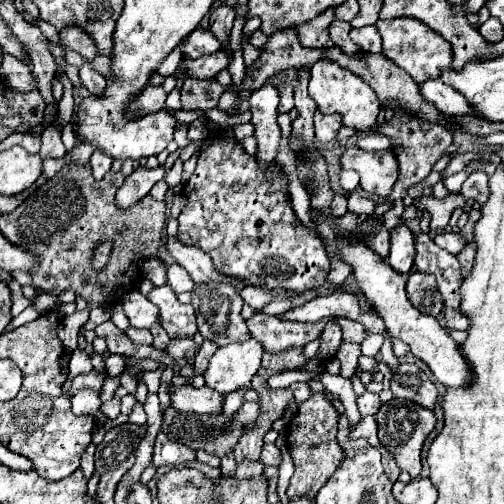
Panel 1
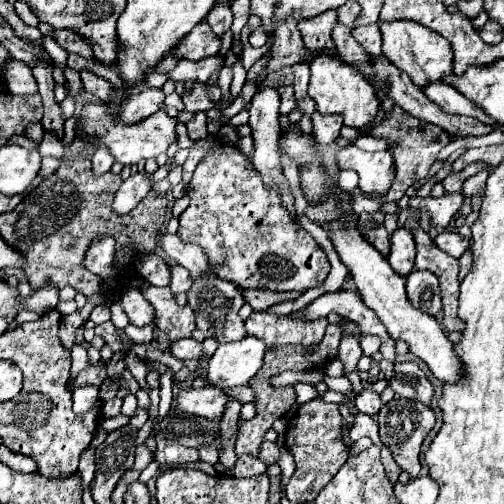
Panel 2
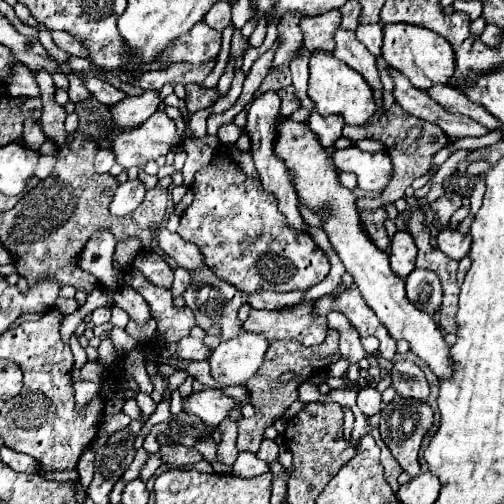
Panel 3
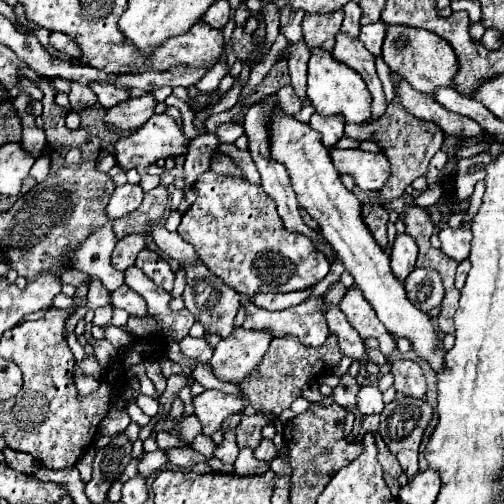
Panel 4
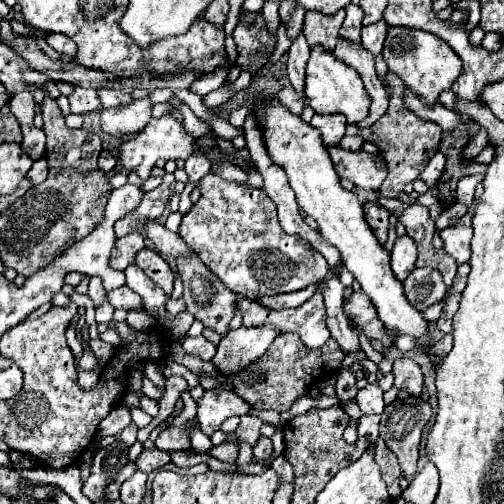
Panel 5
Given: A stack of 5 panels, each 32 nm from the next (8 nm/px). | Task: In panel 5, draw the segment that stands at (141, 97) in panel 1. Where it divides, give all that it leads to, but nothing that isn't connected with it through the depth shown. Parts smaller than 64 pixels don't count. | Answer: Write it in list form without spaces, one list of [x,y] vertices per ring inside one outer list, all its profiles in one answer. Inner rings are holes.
[[[150,98],[134,100],[128,106],[104,108],[100,114],[100,128],[110,136],[130,136],[134,132],[140,132],[140,128],[148,124],[150,110],[152,110]]]

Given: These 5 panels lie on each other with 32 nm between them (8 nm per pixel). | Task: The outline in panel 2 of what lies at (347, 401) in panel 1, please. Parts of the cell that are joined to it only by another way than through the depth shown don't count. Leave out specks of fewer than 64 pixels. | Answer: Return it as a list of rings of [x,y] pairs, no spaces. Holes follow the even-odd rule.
[[[325,375],[323,382],[328,386],[329,390],[344,392],[344,394],[352,392],[352,384],[350,384],[350,380],[346,376],[331,377]]]

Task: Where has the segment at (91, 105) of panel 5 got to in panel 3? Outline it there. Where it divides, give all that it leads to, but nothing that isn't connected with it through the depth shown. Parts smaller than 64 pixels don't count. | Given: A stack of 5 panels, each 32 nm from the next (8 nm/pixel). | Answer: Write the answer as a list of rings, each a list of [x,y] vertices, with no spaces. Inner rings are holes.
[[[68,74],[67,78],[69,81],[68,96],[70,96],[72,104],[78,104],[82,100],[92,98],[92,94],[84,88],[82,80],[76,74]]]

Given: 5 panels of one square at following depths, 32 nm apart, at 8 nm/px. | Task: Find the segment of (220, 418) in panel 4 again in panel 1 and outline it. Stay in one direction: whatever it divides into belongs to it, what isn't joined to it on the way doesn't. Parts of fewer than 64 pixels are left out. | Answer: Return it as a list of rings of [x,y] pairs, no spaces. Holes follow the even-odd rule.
[[[192,384],[170,385],[171,406],[178,412],[196,412],[196,414],[220,414],[224,406],[224,396],[220,392],[202,386],[194,388]]]

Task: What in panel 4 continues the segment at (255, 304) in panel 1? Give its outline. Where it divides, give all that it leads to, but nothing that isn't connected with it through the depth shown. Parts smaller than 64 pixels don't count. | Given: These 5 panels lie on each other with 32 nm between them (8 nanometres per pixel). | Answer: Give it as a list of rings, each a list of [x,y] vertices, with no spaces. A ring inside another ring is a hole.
[[[308,288],[304,292],[288,292],[288,294],[256,294],[252,298],[252,302],[266,310],[284,310],[284,308],[298,306],[300,302],[310,298],[310,292],[312,292],[312,288]]]

